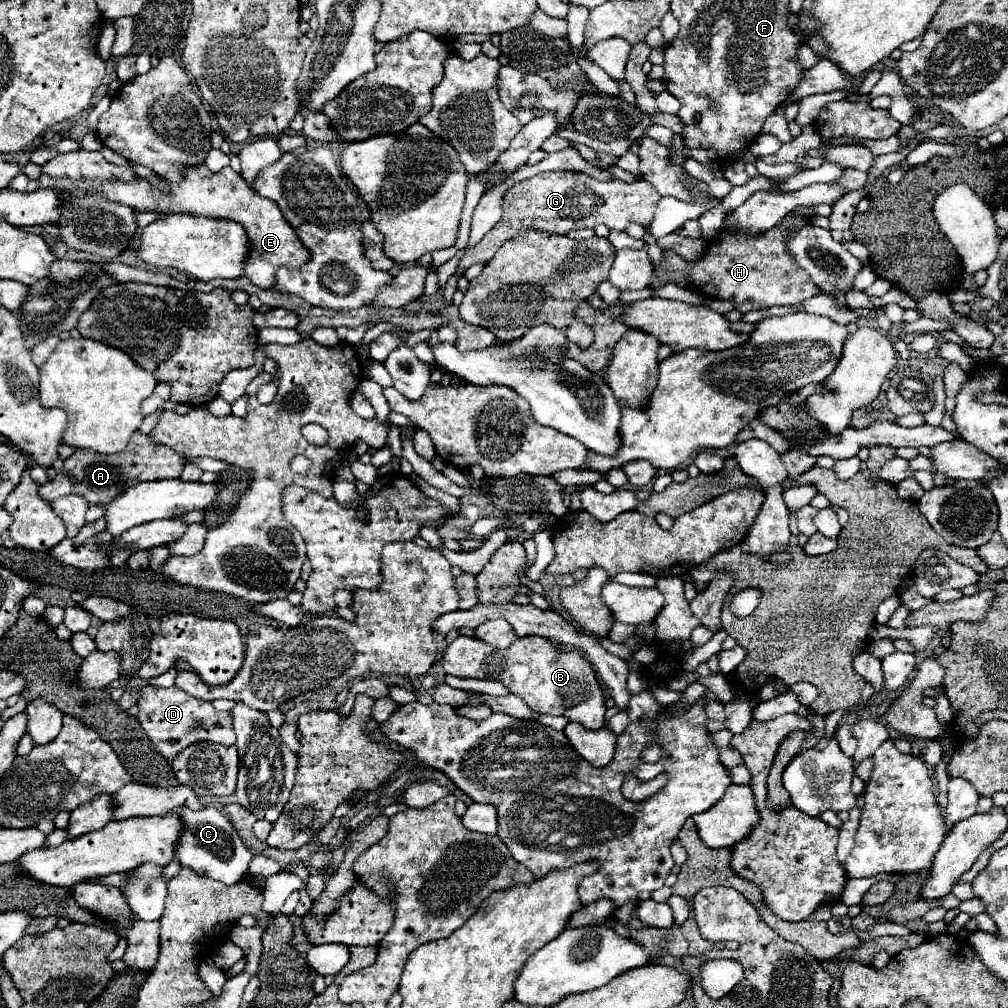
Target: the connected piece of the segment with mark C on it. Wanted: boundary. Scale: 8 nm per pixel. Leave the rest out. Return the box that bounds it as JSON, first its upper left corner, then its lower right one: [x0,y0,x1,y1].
[167,805,253,885]

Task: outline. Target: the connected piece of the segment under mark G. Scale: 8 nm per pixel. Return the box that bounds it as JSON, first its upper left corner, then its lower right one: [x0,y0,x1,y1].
[457,171,659,273]

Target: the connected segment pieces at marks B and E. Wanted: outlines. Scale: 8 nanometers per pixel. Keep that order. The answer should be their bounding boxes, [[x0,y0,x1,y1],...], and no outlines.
[[443,635,605,729],[77,165,309,289]]

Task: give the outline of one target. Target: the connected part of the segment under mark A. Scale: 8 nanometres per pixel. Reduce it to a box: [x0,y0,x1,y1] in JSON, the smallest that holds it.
[39,431,183,503]

